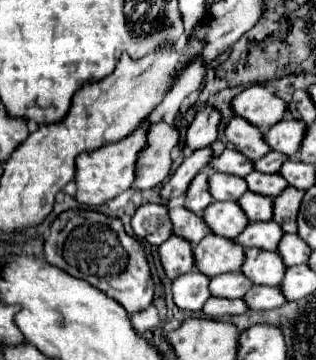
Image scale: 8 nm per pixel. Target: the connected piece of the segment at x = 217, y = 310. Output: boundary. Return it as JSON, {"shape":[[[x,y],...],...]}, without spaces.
{"shape":[[[209,298],[201,312],[209,318],[219,318],[219,316],[229,316],[229,314],[243,314],[243,312],[247,312],[247,304],[243,300]]]}

